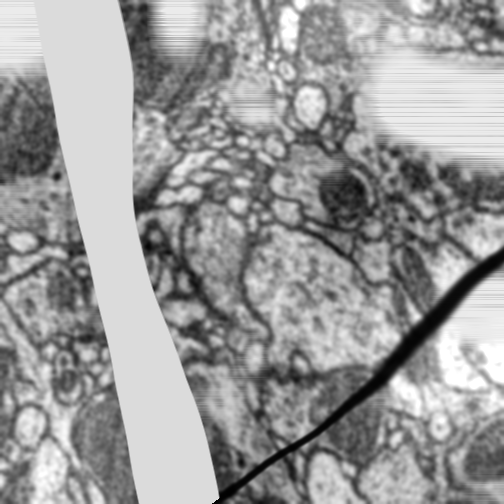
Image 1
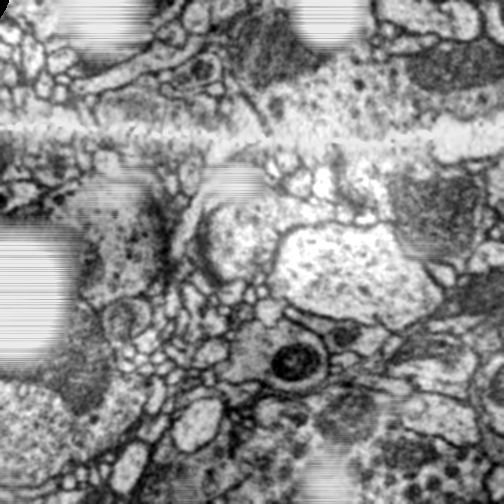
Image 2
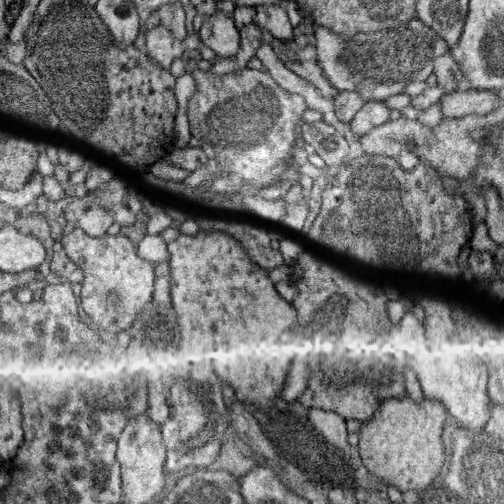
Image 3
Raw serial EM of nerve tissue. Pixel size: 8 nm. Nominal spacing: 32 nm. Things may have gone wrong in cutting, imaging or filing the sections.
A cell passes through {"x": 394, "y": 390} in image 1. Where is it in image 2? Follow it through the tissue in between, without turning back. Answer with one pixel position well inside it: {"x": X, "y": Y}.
{"x": 491, "y": 255}

